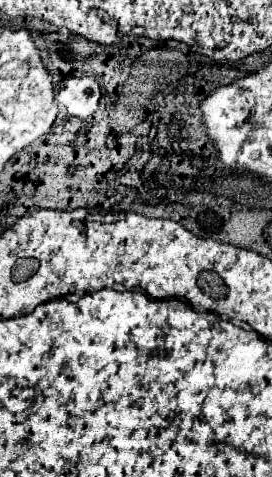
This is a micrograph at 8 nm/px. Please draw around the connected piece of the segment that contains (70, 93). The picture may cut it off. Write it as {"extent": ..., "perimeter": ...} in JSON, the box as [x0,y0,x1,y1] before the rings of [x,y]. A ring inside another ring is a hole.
{"extent":[57,76,101,120],"perimeter":[[[71,76],[65,82],[63,90],[59,90],[57,94],[59,104],[65,106],[71,116],[81,118],[81,120],[89,118],[95,112],[99,98],[101,98],[99,84],[91,76],[83,76],[83,78]]]}

